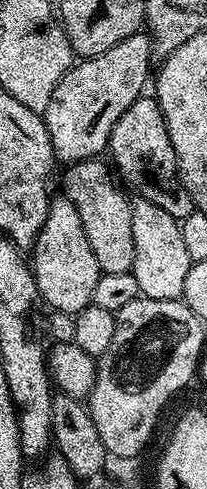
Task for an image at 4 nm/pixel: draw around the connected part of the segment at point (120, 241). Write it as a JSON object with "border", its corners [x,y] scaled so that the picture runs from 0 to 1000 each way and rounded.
{"border":[[[415,323],[406,331],[338,333],[309,346],[324,350],[304,356],[300,395],[343,411],[353,425],[372,425],[372,442],[391,442],[411,483],[430,483],[430,507],[449,507],[449,524],[469,524],[483,554],[604,556],[633,550],[652,521],[638,407],[614,405],[618,391],[585,378],[541,342],[502,331],[478,323]]]}

